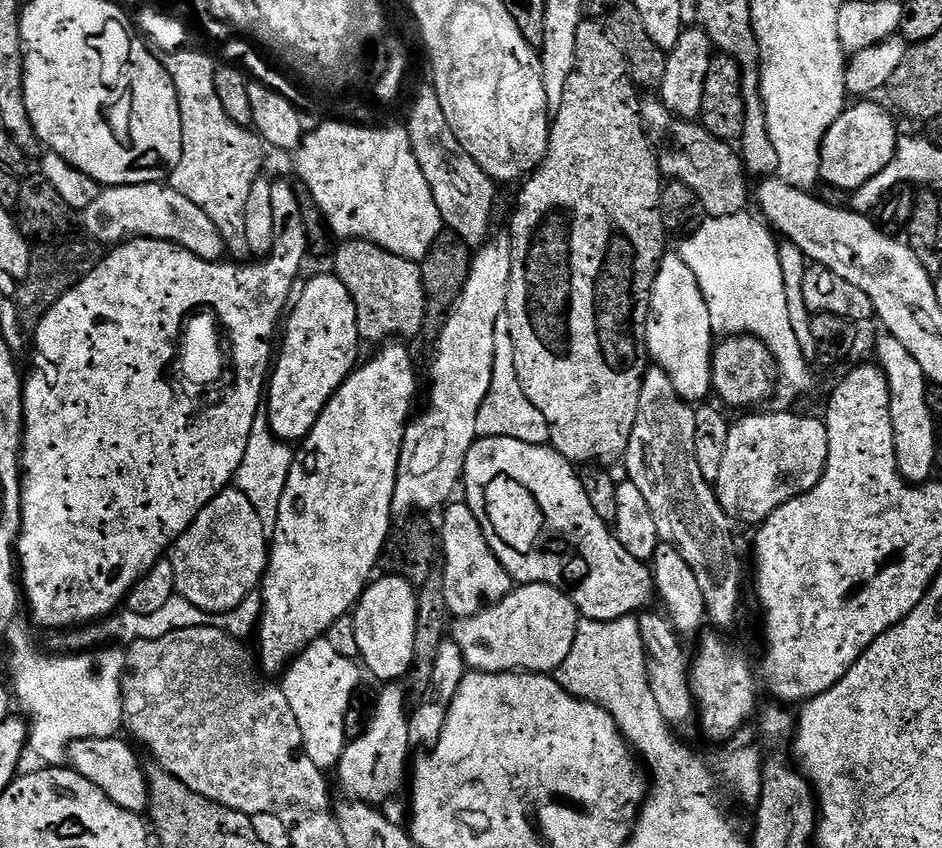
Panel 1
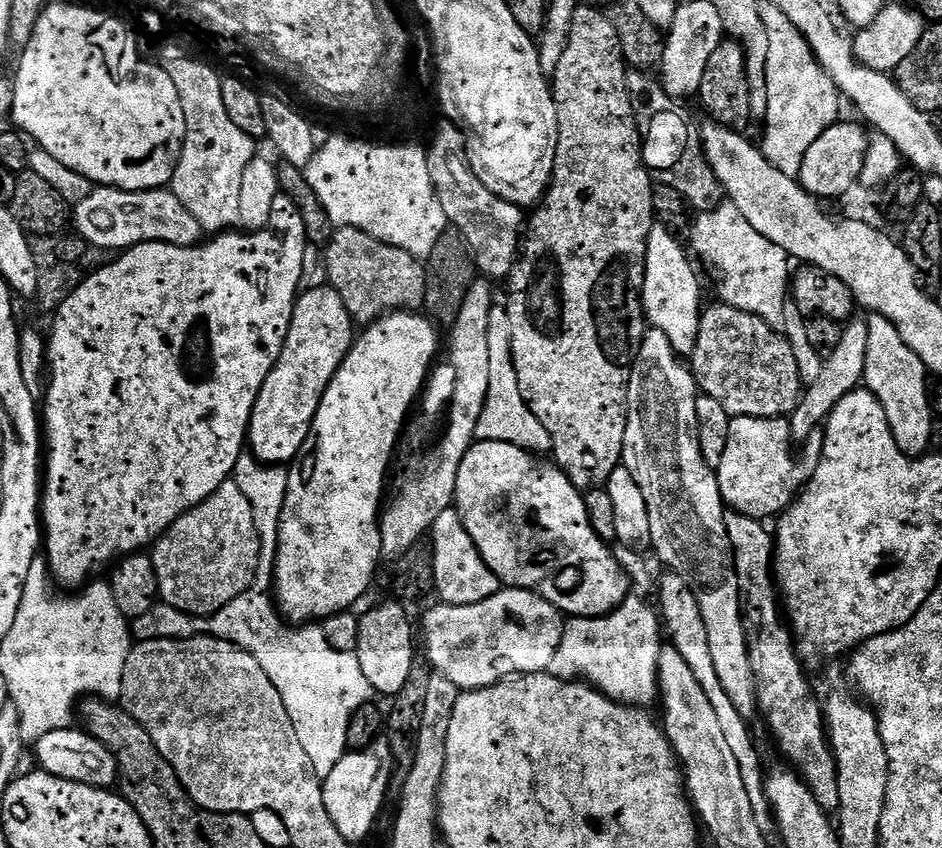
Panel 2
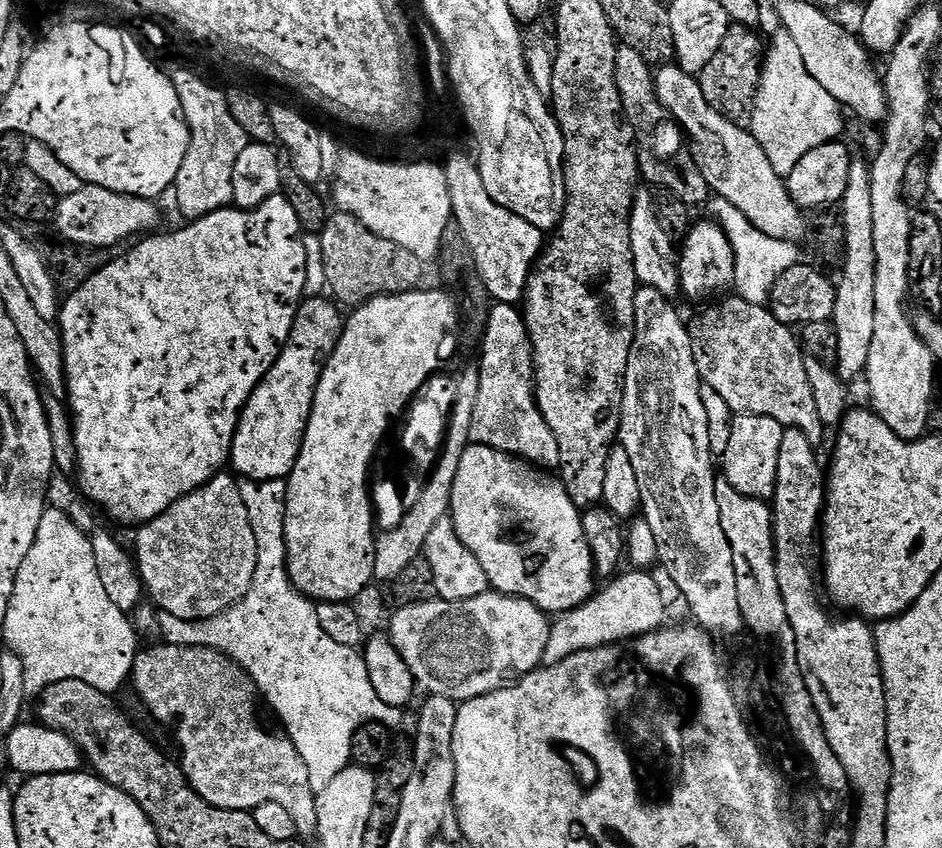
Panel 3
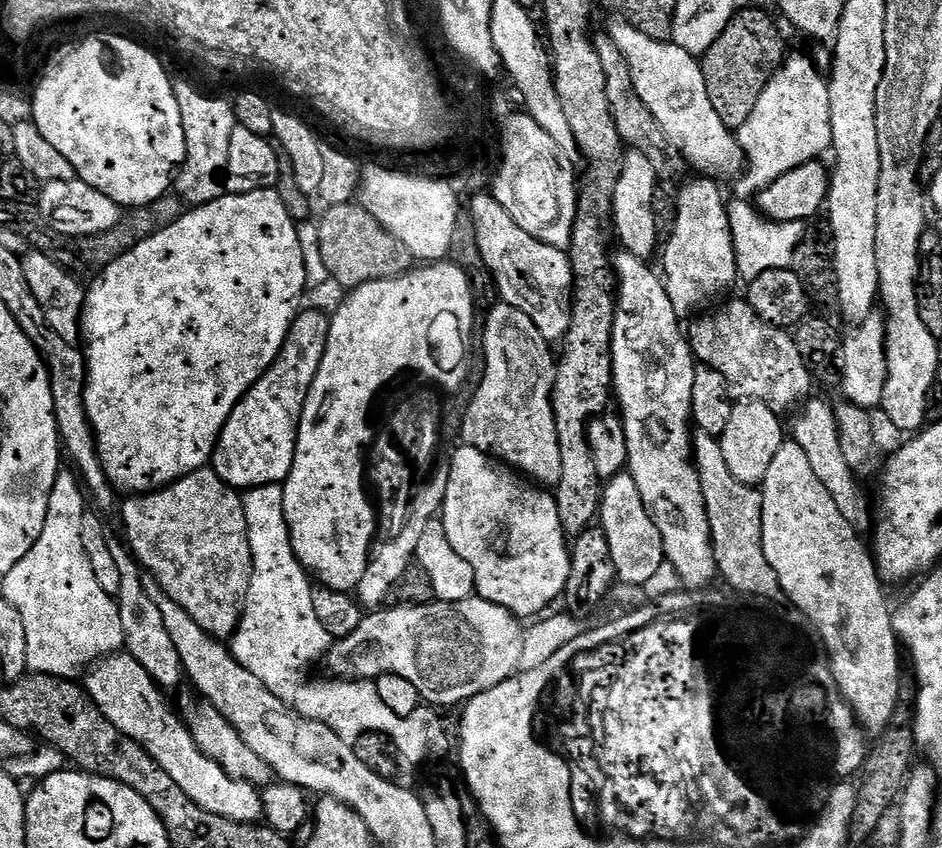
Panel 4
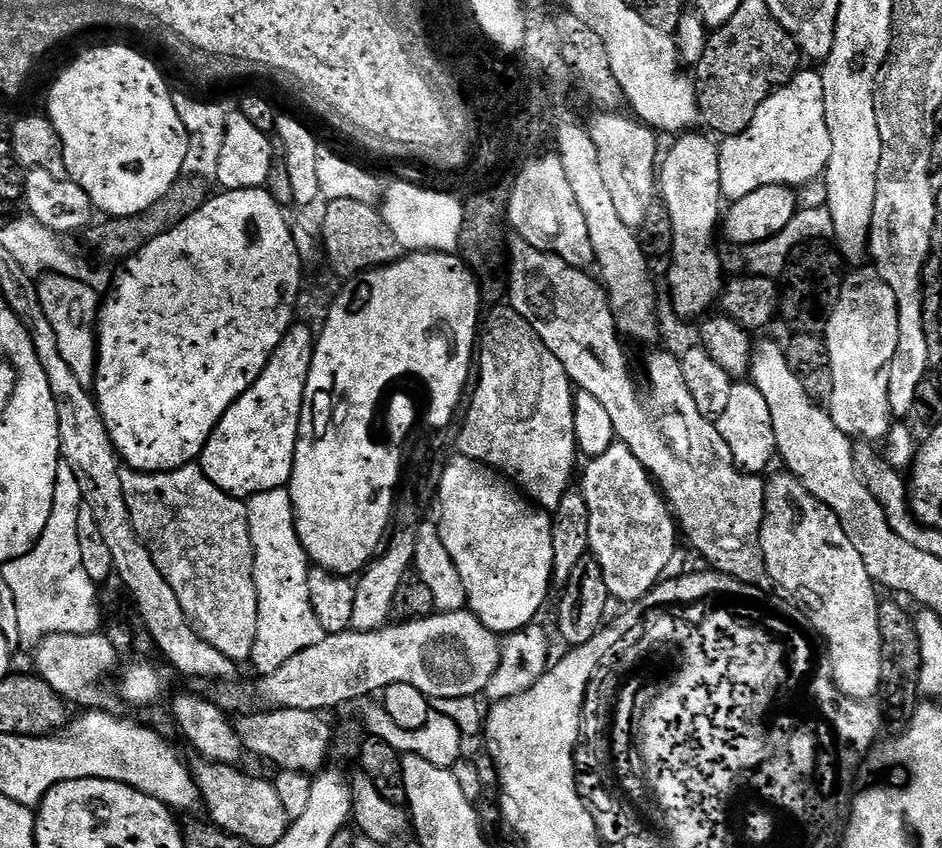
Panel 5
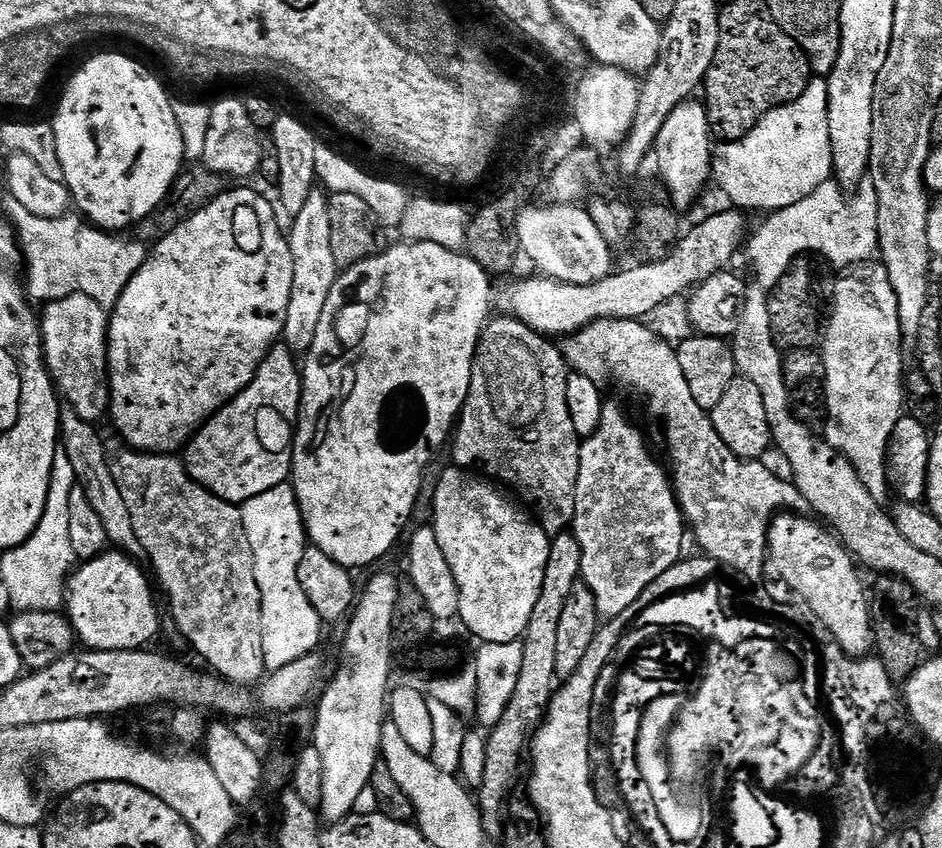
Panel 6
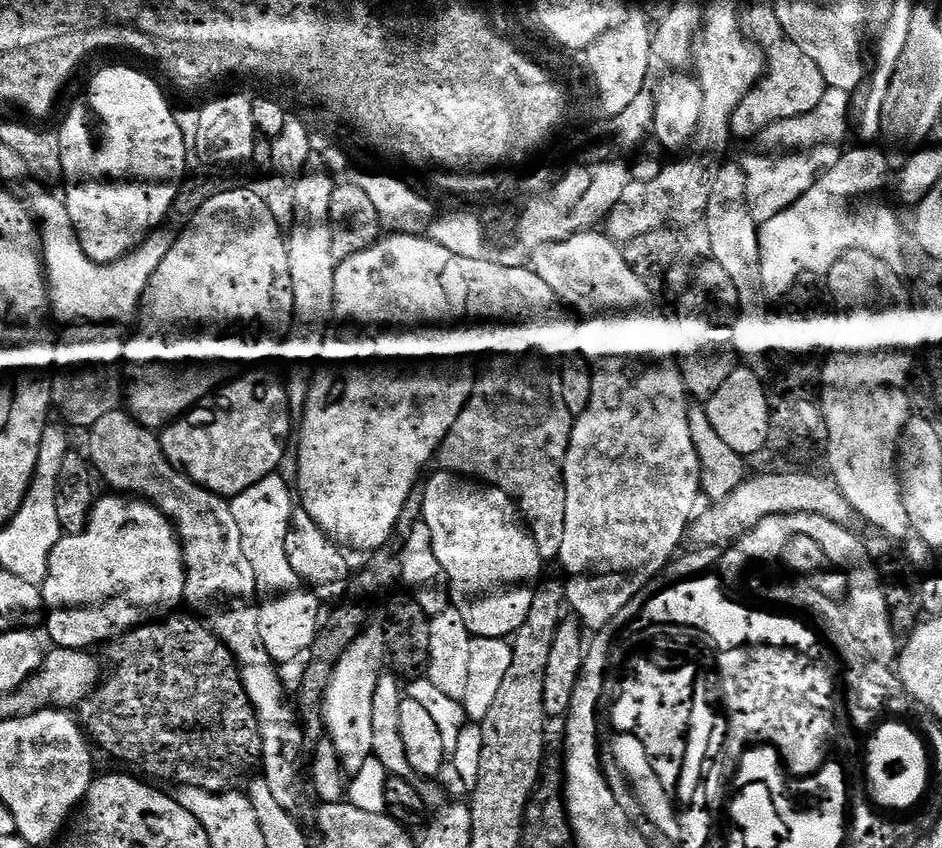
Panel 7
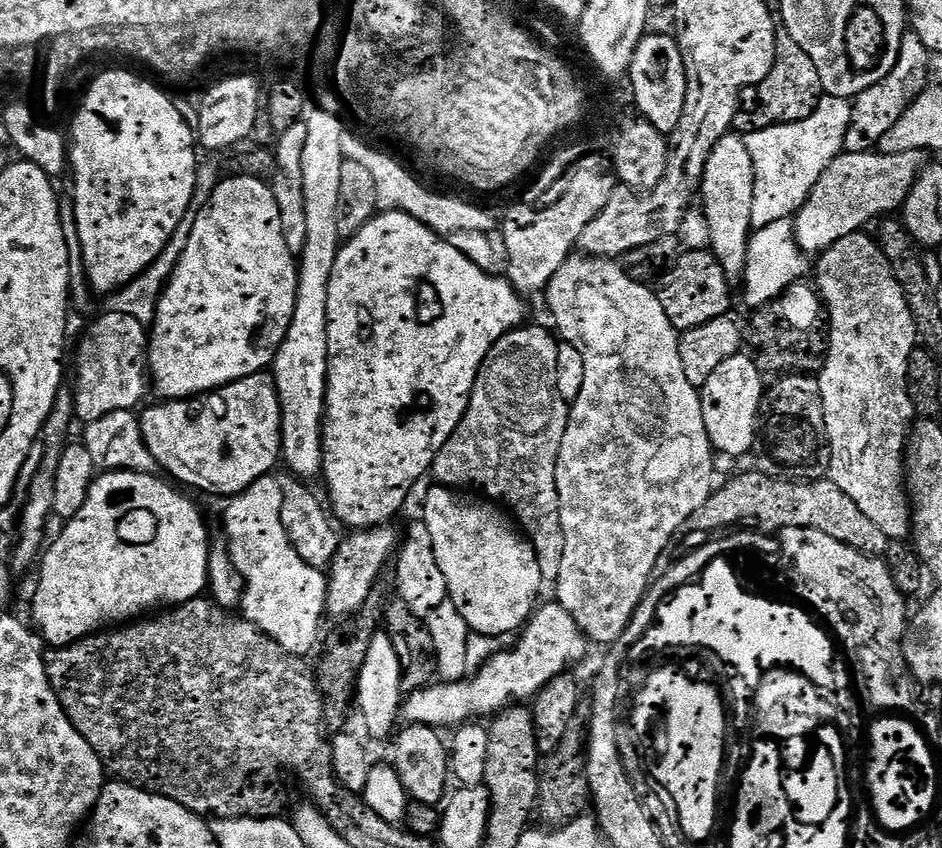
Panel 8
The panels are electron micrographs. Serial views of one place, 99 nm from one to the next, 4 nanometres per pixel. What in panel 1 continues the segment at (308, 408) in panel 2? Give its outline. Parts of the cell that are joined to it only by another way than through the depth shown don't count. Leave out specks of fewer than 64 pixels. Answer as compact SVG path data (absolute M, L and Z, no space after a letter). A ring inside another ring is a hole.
M336 275L316 276L304 284L301 300L287 313L286 323L282 328L282 344L283 340L284 349L281 352L279 349L278 359L266 385L266 415L276 437L285 442L302 442L310 434L314 422L318 422L330 398L346 382L349 374L356 371L361 359L362 341L358 330L358 314L354 310L354 298L350 298L350 290L342 286Z

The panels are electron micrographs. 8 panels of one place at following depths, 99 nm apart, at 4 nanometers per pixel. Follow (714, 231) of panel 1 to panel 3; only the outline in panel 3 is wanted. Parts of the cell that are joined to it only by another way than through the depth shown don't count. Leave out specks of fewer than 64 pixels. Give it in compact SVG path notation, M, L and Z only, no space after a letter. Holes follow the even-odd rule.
M713 195L706 208L707 211L712 211L711 219L728 235L730 246L736 255L734 288L738 296L746 302L767 305L774 282L778 282L778 278L782 278L782 274L786 274L786 270L790 270L790 266L797 263L798 256L795 256L797 245L790 240L770 238L770 234L758 230L754 222L750 222L750 218L746 218L746 214L738 210L738 206L726 202L726 198Z

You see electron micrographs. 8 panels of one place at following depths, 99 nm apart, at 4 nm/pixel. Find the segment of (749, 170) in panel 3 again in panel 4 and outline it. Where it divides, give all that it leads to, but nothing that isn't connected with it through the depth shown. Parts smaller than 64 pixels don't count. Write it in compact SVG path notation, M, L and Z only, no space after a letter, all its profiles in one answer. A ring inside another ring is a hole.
M624 20L612 23L616 24L606 28L606 32L630 66L632 88L638 90L638 98L646 102L646 110L654 114L673 149L683 159L685 156L701 177L711 177L717 182L739 177L746 167L744 151L736 141L736 132L718 118L718 110L714 110L714 102L706 94L703 63L676 44L650 38Z

